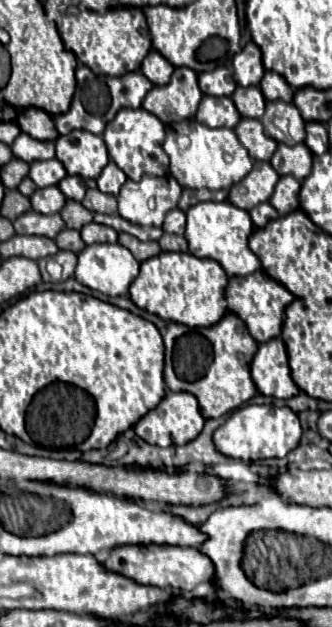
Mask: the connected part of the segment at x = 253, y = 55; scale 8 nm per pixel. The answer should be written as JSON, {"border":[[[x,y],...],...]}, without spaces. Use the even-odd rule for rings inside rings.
{"border":[[[247,43],[243,47],[243,51],[239,55],[235,55],[233,69],[235,69],[235,77],[237,77],[239,85],[243,85],[243,87],[259,85],[259,81],[265,73],[265,67],[261,61],[261,51],[257,49],[255,43]]]}

